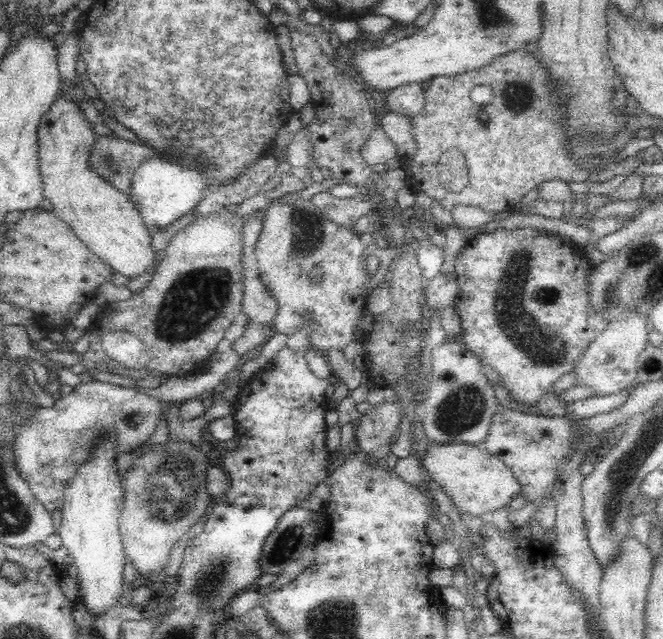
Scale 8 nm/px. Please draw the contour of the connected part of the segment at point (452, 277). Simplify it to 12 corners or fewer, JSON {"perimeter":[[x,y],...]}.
{"perimeter":[[456,272],[426,281],[428,308],[450,307],[458,293]]}

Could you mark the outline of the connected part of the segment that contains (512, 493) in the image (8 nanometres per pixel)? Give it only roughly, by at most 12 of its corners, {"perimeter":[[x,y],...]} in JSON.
{"perimeter":[[431,442],[421,466],[481,518],[520,483],[481,445]]}

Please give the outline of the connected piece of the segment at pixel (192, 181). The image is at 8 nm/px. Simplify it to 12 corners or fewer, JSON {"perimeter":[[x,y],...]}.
{"perimeter":[[172,158],[142,162],[131,194],[150,232],[200,202],[211,182]]}

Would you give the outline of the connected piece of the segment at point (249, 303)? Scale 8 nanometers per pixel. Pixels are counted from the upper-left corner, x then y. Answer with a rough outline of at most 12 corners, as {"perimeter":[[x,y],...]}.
{"perimeter":[[258,272],[245,275],[240,323],[271,324],[278,303]]}

